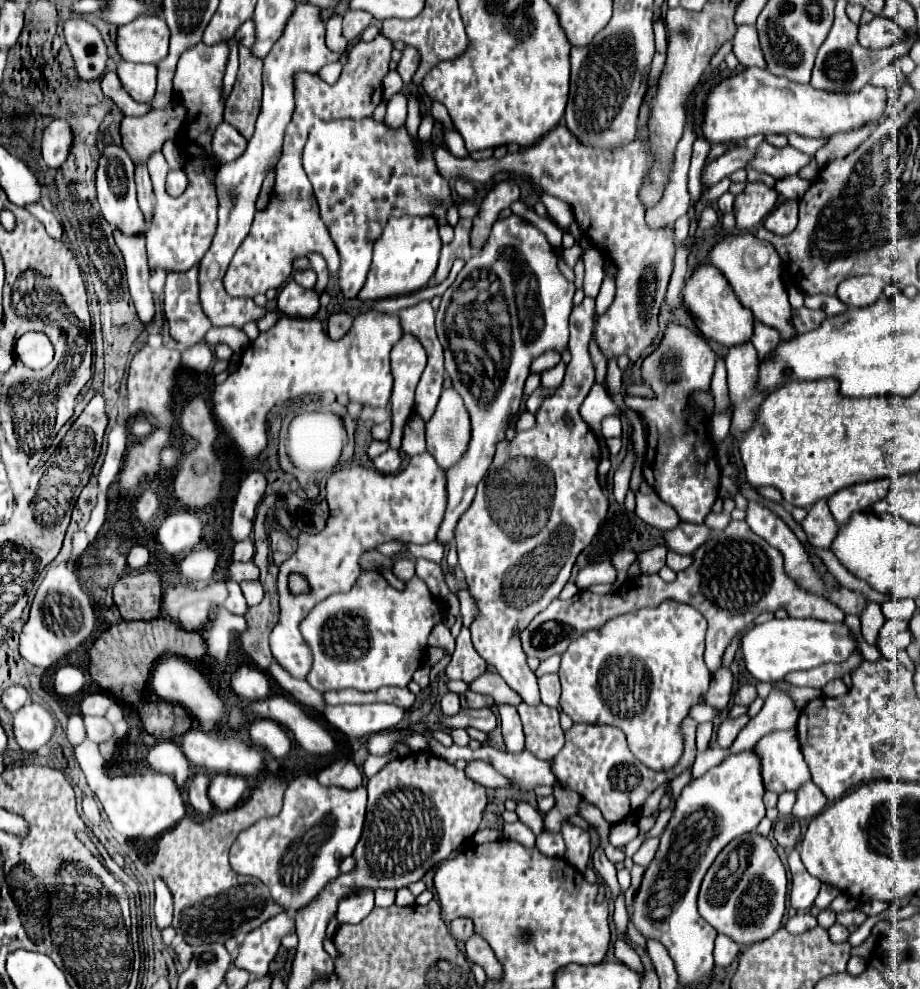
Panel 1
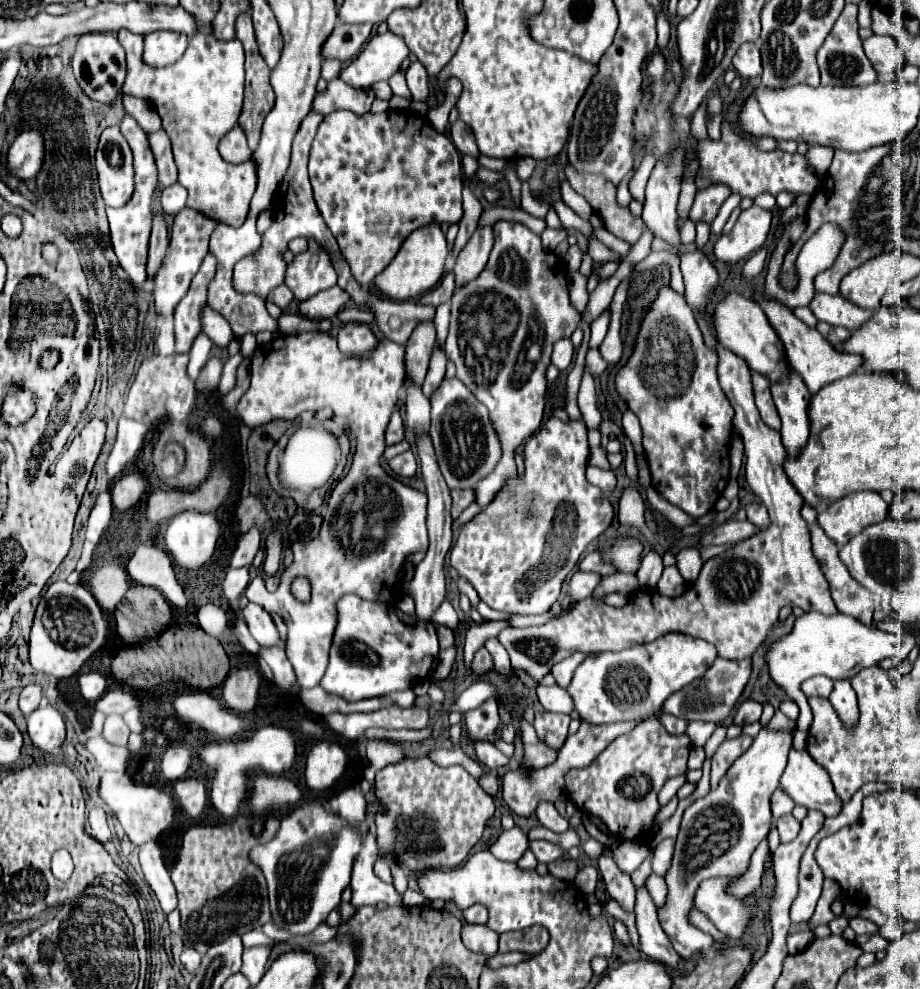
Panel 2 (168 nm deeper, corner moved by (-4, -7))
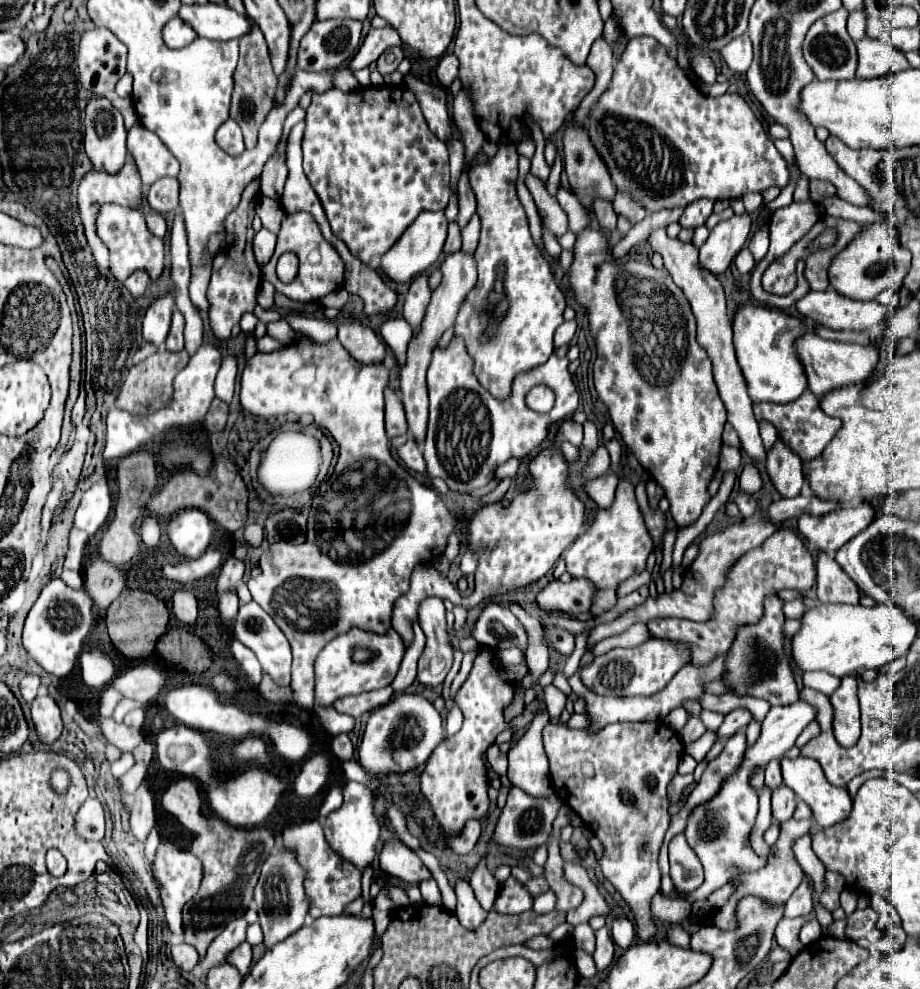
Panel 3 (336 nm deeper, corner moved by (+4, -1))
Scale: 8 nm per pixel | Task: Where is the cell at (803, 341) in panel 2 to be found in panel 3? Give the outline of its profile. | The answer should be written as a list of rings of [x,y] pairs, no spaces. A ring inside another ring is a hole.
[[[802,334],[796,340],[796,354],[800,364],[804,366],[806,372],[806,380],[808,380],[808,388],[816,394],[816,396],[824,396],[826,392],[840,388],[840,386],[848,386],[854,382],[864,382],[870,378],[874,366],[878,364],[878,350],[870,348],[870,346],[862,346],[862,344],[850,344],[850,342],[834,342],[834,340],[824,340],[816,334]]]

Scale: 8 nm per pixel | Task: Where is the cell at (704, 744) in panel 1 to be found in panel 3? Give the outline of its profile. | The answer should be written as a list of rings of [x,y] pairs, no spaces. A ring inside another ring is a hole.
[[[680,708],[680,710],[674,710],[674,714],[666,718],[666,724],[670,724],[674,730],[682,730],[686,726],[688,718],[690,718],[688,716],[688,710],[686,708]]]

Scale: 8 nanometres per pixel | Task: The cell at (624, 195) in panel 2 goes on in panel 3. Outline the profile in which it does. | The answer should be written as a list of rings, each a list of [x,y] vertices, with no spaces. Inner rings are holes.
[[[598,198],[598,200],[592,204],[592,208],[594,208],[594,214],[596,214],[600,226],[602,226],[602,228],[608,228],[608,230],[612,232],[612,230],[616,228],[616,214],[614,214],[612,202],[608,204],[604,198]]]

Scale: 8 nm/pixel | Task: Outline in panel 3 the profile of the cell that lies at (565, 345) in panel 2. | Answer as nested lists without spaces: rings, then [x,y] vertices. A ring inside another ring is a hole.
[[[576,320],[564,322],[564,324],[554,332],[554,346],[560,348],[560,346],[570,344],[572,338],[574,338],[574,332],[576,332]]]

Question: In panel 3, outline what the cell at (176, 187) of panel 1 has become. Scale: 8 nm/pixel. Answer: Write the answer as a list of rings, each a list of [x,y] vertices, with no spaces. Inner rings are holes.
[[[160,178],[154,182],[146,196],[148,206],[158,214],[168,214],[178,208],[178,180],[176,178]]]

